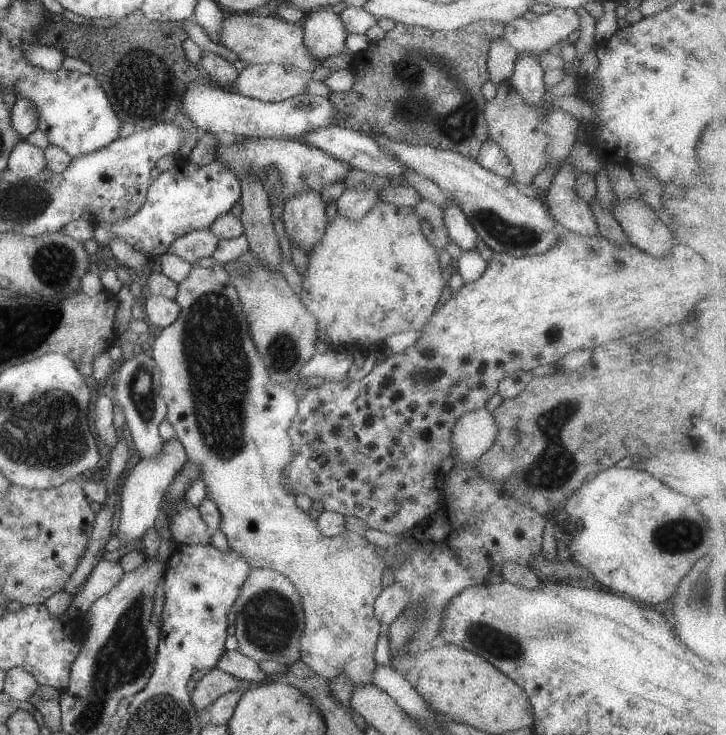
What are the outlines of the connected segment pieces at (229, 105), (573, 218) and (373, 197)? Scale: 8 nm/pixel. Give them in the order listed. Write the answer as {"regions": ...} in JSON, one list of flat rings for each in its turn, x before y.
{"regions":[[[197,80,188,84,181,100,179,114,189,118,199,132,212,133,218,137,240,135,245,139,255,140,261,138,273,138,275,140,297,139,302,137,303,134,307,134,307,132,313,132,313,130,319,130,319,128,325,128,325,126,337,125,337,122,335,122,337,110,331,106,328,98,311,96,311,94,302,92,300,95,293,96,288,100,269,103,227,92,222,90,221,86,216,86,208,81,199,83]],[[563,160,541,199,547,213,555,223,562,225,564,230,581,236,597,236,597,224,588,203,583,202,573,190,575,180,569,160]],[[364,184,354,186,352,189,344,188,343,194,336,201,337,214,349,220,358,220,379,201,379,190,367,188]]]}

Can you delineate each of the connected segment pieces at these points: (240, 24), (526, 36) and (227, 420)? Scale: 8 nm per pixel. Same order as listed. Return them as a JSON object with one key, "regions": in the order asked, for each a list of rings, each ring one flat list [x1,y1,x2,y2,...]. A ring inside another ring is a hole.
{"regions":[[[252,14,226,15,221,22,219,45,237,55,238,60,247,65,275,64,293,66,304,75,309,75,319,66,319,62,311,56,307,46,303,44,301,23,289,23,277,16,253,16]],[[558,8,551,9,547,14,537,16,535,21,527,22,522,18,512,21,504,26,503,37,507,44,513,46,515,52,517,52,516,56,521,56,521,54,541,54,547,52,551,46,566,40,567,36,578,27,579,16,577,16,576,11]],[[215,263,212,267,200,268,197,265,189,270,189,274,176,284,176,294,174,302,179,306,179,314,174,322,169,326,161,328,159,335,149,342,148,352,159,370,159,396,165,402,166,416,165,420,171,424,176,435,176,440,183,446,188,460,199,462,201,466,200,480,207,486,206,498,210,499,220,513,220,522,218,529,225,535,227,545,231,550,235,550,237,554,241,554,251,569,267,568,274,572,279,572,284,578,287,578,301,598,301,607,304,613,304,624,301,635,299,636,297,646,299,646,299,656,297,661,307,664,311,668,311,672,317,678,331,680,335,674,341,678,347,678,347,682,351,682,353,688,357,686,367,686,371,684,371,674,376,668,375,660,373,660,373,652,375,651,375,642,379,635,380,624,373,616,373,602,381,593,381,577,383,573,383,562,381,556,375,552,375,545,369,544,364,537,357,532,342,531,337,536,325,537,321,535,315,519,309,518,309,514,303,514,303,510,299,510,295,506,294,496,287,494,283,490,283,466,287,466,287,462,291,460,291,444,287,436,287,428,291,424,291,420,295,415,296,399,298,383,296,380,287,380,287,382,271,382,273,378,269,378,267,366,263,364,257,348,253,343,253,338,249,333,249,326,243,313,241,302,238,300,237,292,233,284,229,282,227,272,223,270,222,265]]]}

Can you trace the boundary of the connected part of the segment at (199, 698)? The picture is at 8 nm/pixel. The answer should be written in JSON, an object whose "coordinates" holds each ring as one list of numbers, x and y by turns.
{"coordinates":[[211,667,207,674,195,682,195,689,191,692,190,702,194,709,200,712,205,706,209,706,215,698,227,694,231,690,237,692,237,688,248,689,255,685,255,682,239,680,227,672]]}

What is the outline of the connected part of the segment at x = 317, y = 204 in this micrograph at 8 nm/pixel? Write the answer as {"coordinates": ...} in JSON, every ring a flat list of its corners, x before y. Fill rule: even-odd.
{"coordinates":[[301,192,283,202,283,223,290,242,307,254,325,230,325,207,320,192]]}

